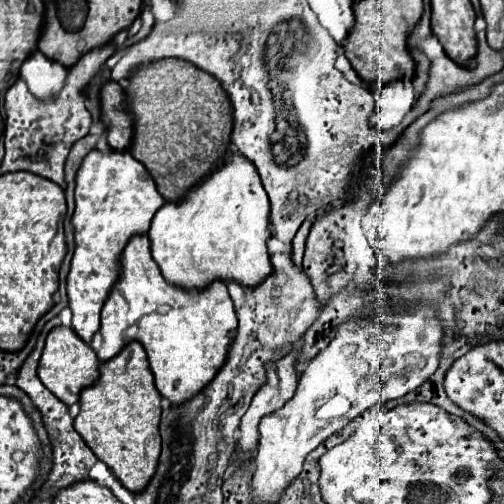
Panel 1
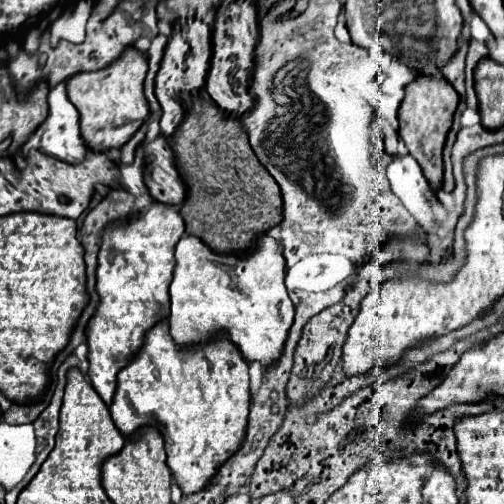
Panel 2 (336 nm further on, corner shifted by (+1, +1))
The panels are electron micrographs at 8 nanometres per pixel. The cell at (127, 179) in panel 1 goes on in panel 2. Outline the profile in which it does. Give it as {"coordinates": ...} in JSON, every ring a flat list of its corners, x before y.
{"coordinates":[[153,203,143,217,141,215,131,217,131,225,109,225,107,233,103,233,99,267,97,267,97,293,101,301,87,327,87,345,89,345,89,377,95,391,107,405,113,403,113,395,117,389,117,373,143,347,147,331,169,317,169,285,177,263,175,245,179,243,183,233,185,225,179,211,163,203]]}

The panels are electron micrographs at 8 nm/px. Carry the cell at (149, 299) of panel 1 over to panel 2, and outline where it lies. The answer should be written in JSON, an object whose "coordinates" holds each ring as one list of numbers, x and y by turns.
{"coordinates":[[163,321,147,333,143,351,121,369,111,417,125,439,135,437,143,425,153,425,165,441,167,465,177,487,189,495,205,489,217,469,245,443,249,403,247,365,225,335,183,351,173,343,169,323]]}

